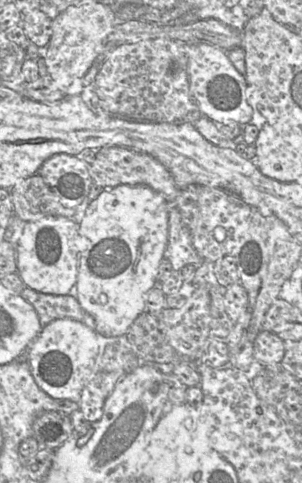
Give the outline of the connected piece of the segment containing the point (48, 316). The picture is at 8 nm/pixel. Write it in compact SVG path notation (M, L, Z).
M25 287L19 295L35 308L42 326L62 318L84 322L85 312L76 297L70 294L45 294Z

